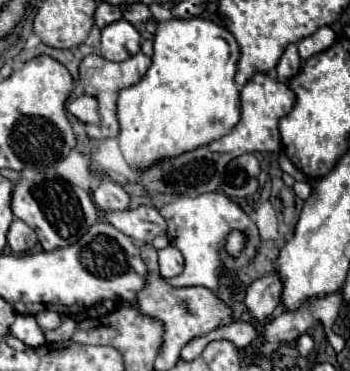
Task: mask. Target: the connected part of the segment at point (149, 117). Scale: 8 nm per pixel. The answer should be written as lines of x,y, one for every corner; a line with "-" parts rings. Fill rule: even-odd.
173,18
159,22
159,28
155,32
155,54
151,68
137,84
123,88
117,100
117,116
121,126
119,148
133,172
143,172
165,158
177,158
185,152
207,146
229,134
237,126
237,122
241,120
241,104
233,76
237,70
239,54
239,46
231,32
211,20

